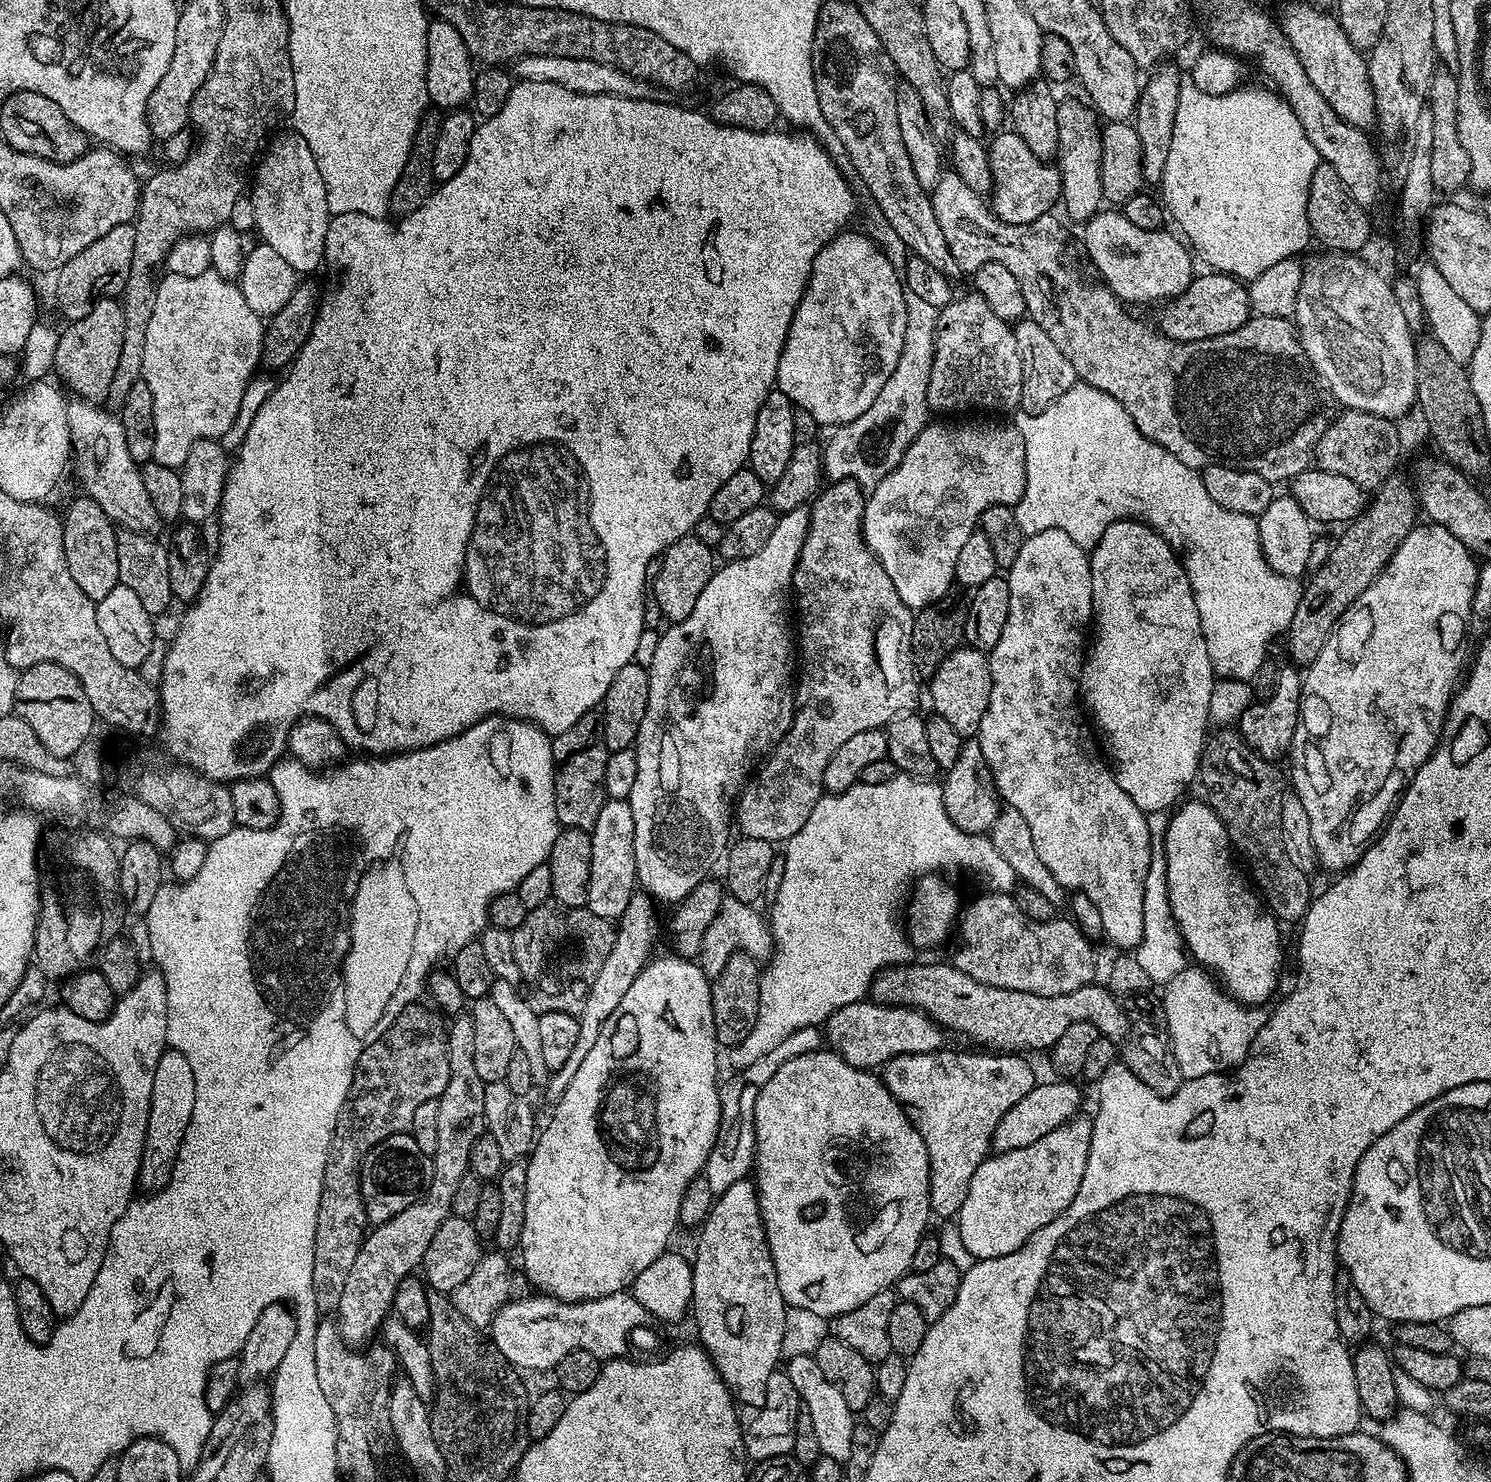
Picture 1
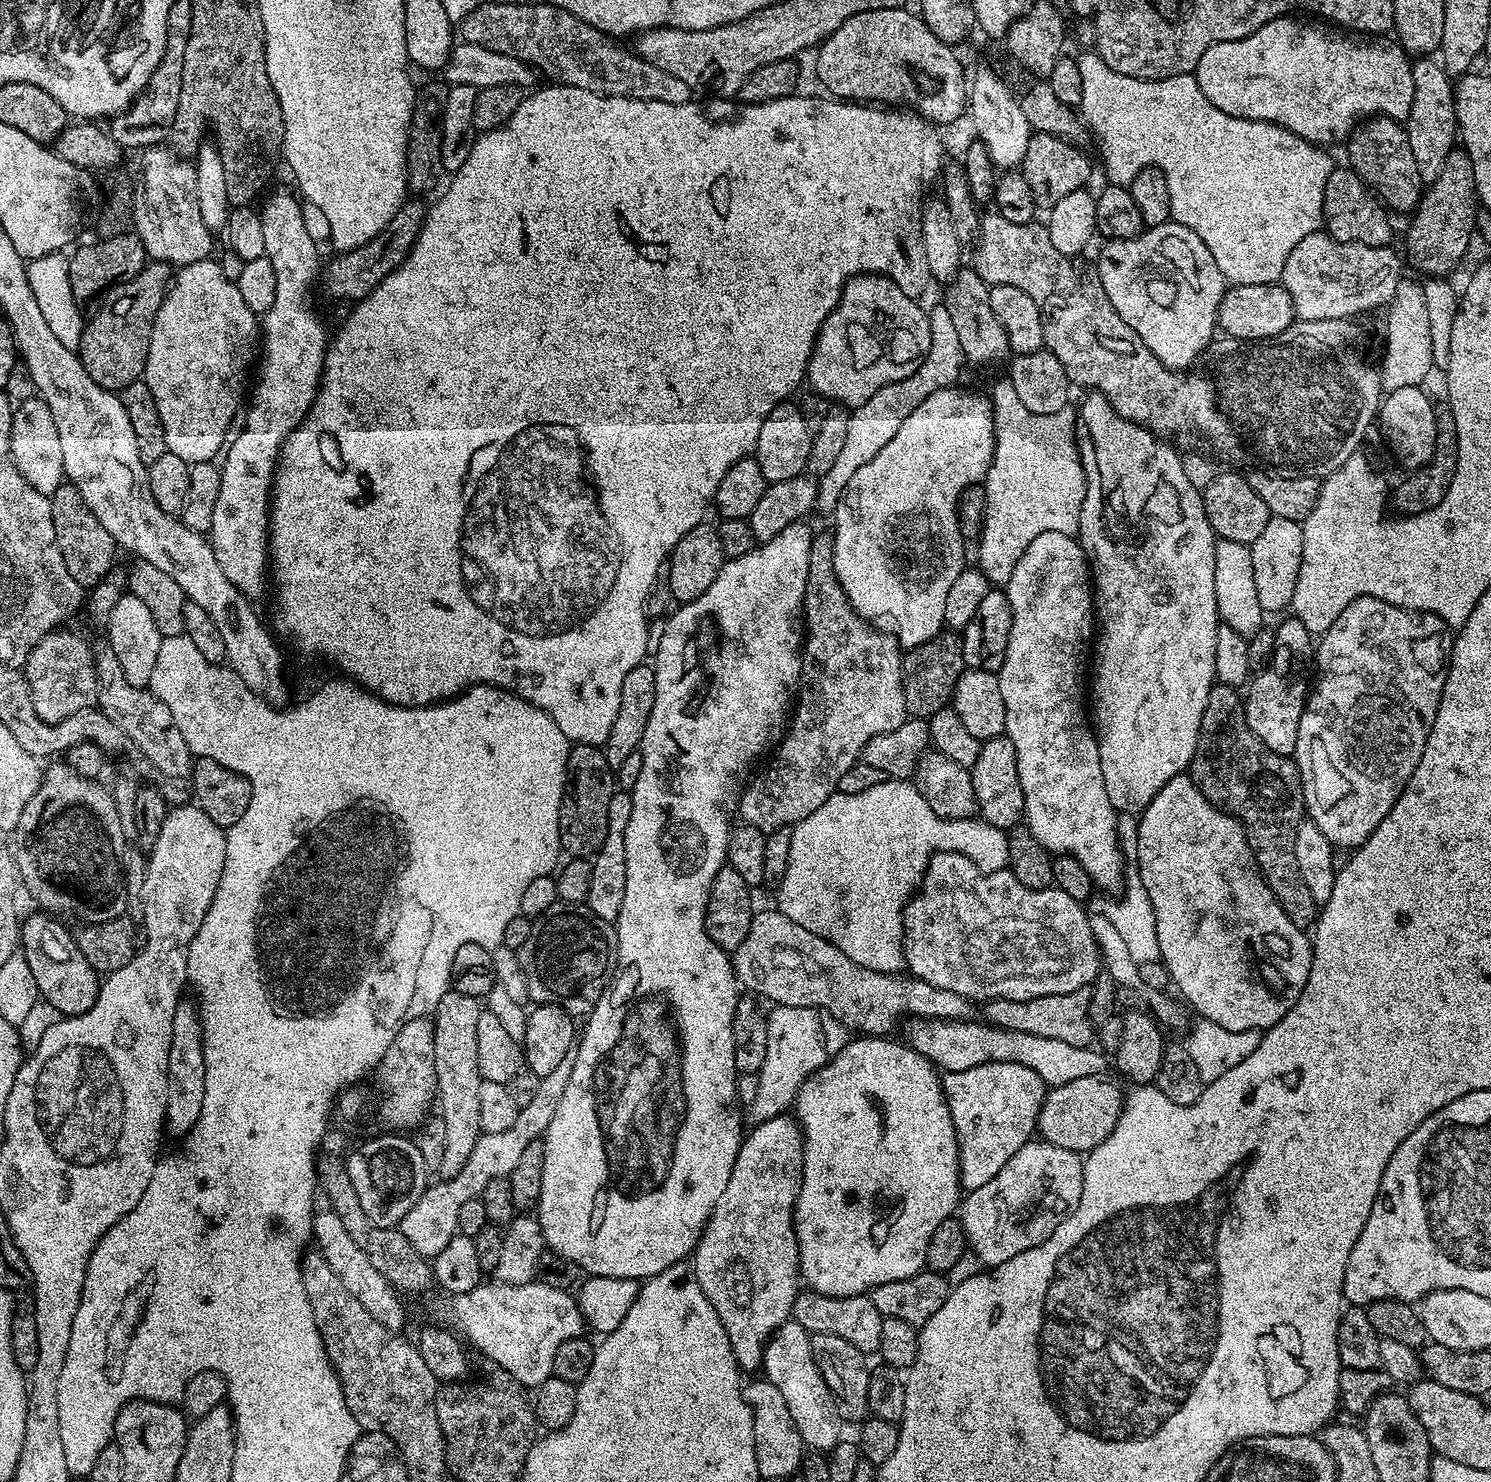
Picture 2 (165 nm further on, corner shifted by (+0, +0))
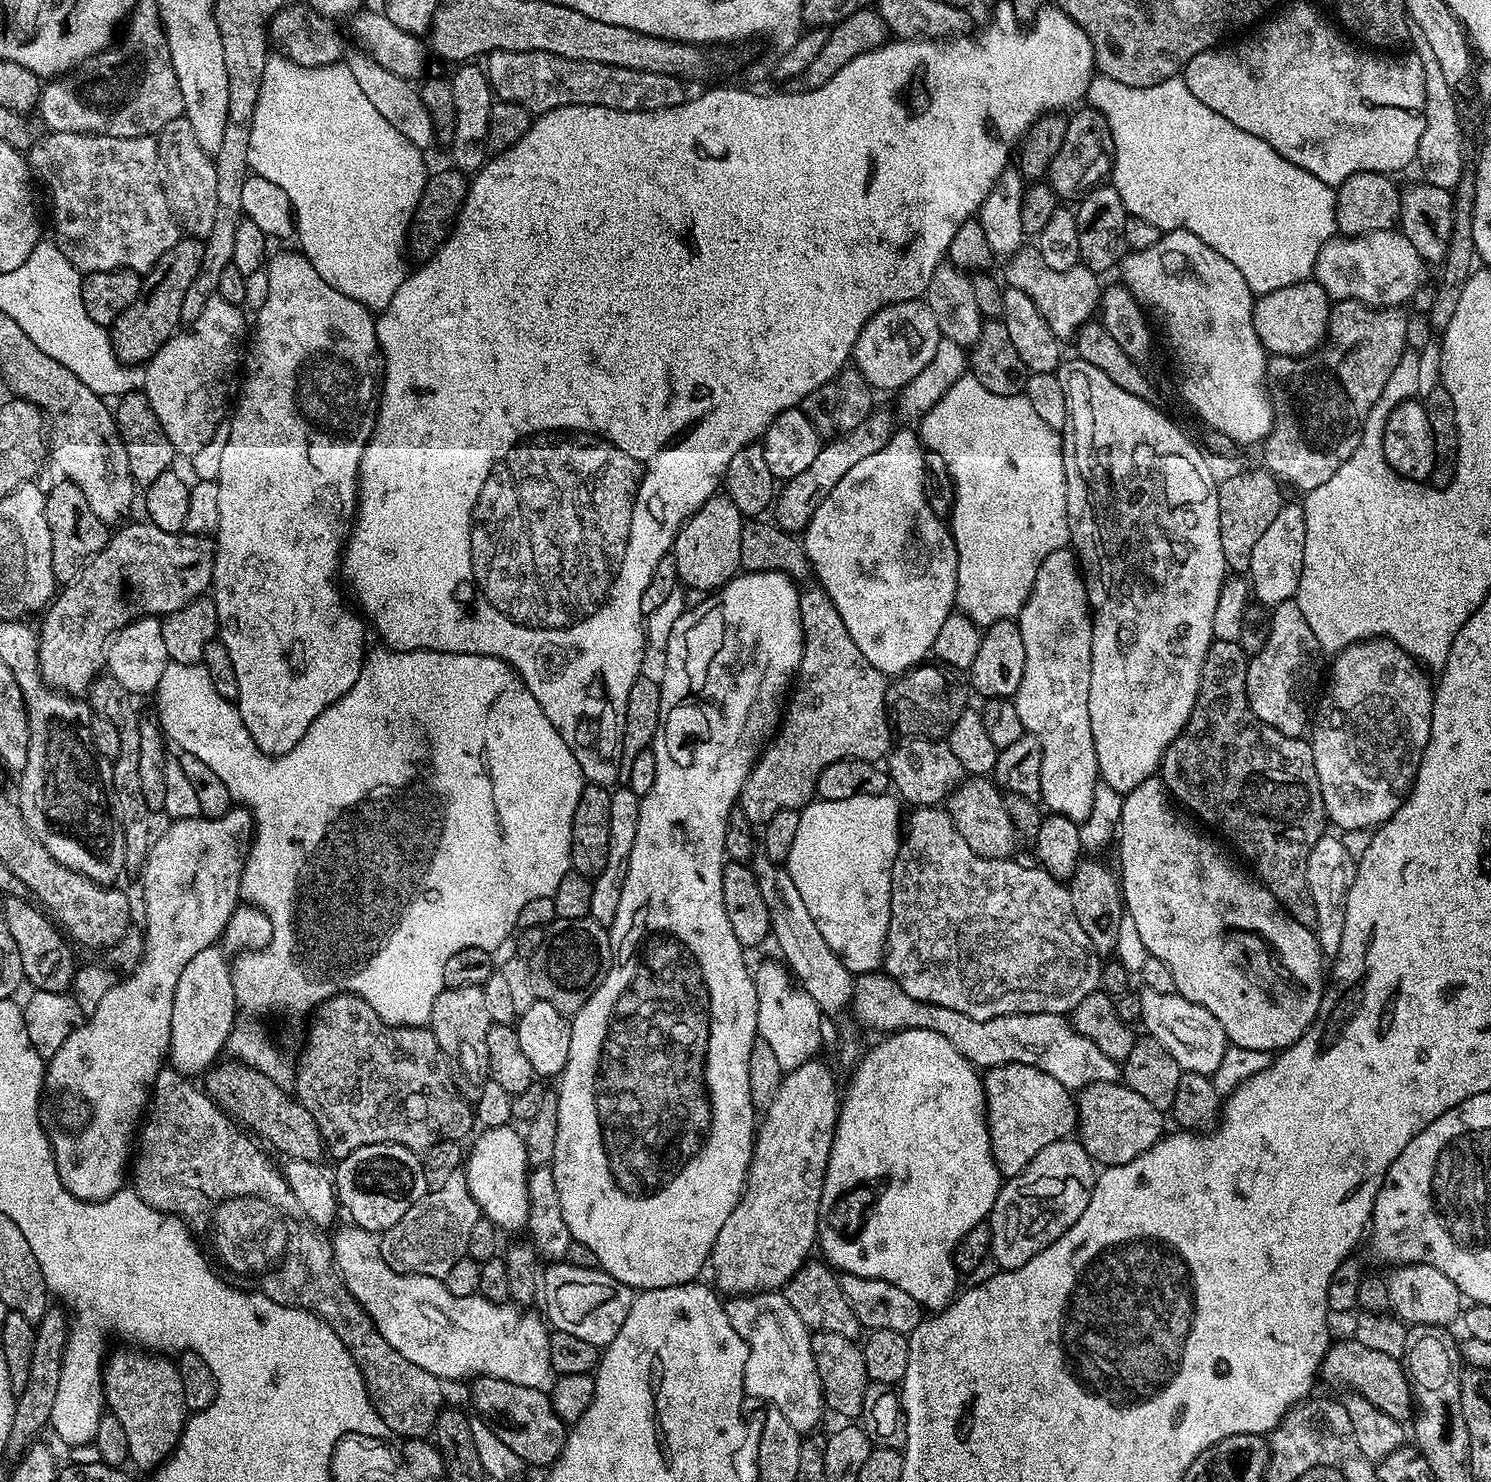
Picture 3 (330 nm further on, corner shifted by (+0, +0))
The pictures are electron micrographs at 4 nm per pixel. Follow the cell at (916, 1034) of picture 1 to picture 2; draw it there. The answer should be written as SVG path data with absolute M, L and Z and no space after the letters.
M915 1019L909 1023L907 1041L909 1047L922 1054L927 1060L936 1065L937 1069L944 1072L957 1072L958 1070L970 1070L974 1066L989 1064L990 1062L1016 1062L1018 1065L1027 1066L1034 1070L1047 1087L1066 1085L1075 1079L1086 1077L1104 1076L1110 1060L1109 1057L1099 1049L1093 1047L1071 1046L1068 1042L1059 1041L1058 1038L1039 1037L1036 1034L1027 1034L1022 1031L1005 1030L996 1028L986 1022L974 1022L975 1020L925 1020Z

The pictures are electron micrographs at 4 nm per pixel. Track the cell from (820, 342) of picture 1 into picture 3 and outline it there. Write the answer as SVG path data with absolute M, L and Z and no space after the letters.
M923 299L891 304L878 310L878 314L866 322L862 334L858 334L854 367L873 389L899 390L911 382L914 374L922 374L922 370L926 370L926 362L934 358L934 350L938 350L941 338L938 322Z

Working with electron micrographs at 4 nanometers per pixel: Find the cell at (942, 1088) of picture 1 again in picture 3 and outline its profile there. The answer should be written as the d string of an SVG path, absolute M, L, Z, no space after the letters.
M1003 1064L987 1069L983 1077L984 1103L988 1118L988 1133L992 1135L992 1153L1001 1177L1016 1176L1038 1154L1059 1140L1067 1140L1078 1128L1078 1104L1073 1093L1058 1078L1050 1078L1042 1070L1025 1064Z

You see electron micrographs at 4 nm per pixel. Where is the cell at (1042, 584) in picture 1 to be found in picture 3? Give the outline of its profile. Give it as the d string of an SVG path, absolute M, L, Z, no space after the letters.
M1071 547L1054 550L1042 562L1042 566L1036 571L1034 586L1026 598L1018 617L1018 623L1022 630L1022 643L1026 646L1026 670L1022 670L1022 682L1018 686L1014 697L1014 703L1018 710L1018 718L1022 718L1022 726L1025 733L1034 735L1038 742L1042 742L1042 786L1039 799L1043 807L1049 813L1065 816L1074 821L1085 820L1090 814L1090 806L1094 806L1094 790L1100 780L1100 767L1094 750L1094 734L1090 734L1090 658L1092 657L1092 613L1088 607L1088 591L1084 585L1082 569L1077 561L1076 553Z

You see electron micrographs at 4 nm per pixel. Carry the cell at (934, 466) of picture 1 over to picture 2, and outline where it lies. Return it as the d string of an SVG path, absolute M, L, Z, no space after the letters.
M960 386L937 390L902 422L898 434L886 442L886 447L850 478L836 511L831 513L834 574L838 574L846 598L861 618L877 616L889 620L901 649L930 642L945 627L950 585L966 567L963 552L966 541L960 534L956 507L965 490L986 479L995 449L991 399L976 392L963 392Z

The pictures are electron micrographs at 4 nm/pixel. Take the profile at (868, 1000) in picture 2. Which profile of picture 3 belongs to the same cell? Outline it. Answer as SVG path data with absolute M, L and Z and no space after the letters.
M880 970L866 972L855 977L850 1012L851 1015L856 1015L866 1027L877 1028L880 1034L899 1032L902 1028L934 1030L945 1036L950 1042L950 1046L954 1046L954 1050L958 1050L958 1054L965 1056L980 1070L997 1068L1003 1064L1034 1066L1038 1070L1050 1074L1050 1078L1058 1078L1058 1082L1062 1082L1062 1086L1066 1086L1069 1090L1079 1090L1098 1082L1117 1082L1122 1076L1117 1061L1106 1058L1106 1054L1102 1054L1102 1050L1098 1050L1098 1046L1093 1040L1075 1032L1072 1028L1072 1021L1067 1015L1039 1012L1038 1014L1010 1014L989 1020L975 1020L966 1014L958 1014L958 1010L950 1010L946 1006L927 1004L910 998L902 990L900 984L895 984L891 976Z

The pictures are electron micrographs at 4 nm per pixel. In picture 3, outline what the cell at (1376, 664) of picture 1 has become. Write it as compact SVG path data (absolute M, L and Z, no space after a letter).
M1377 638L1375 640L1359 640L1357 644L1352 644L1348 648L1343 648L1341 652L1335 653L1333 660L1336 661L1334 661L1332 664L1332 681L1330 681L1328 684L1328 693L1325 694L1324 701L1322 701L1320 704L1320 709L1318 709L1317 712L1315 709L1314 723L1310 728L1310 743L1312 749L1314 750L1314 770L1318 770L1318 782L1320 783L1320 793L1322 794L1322 802L1324 803L1324 815L1329 821L1331 821L1331 823L1333 820L1333 822L1336 823L1338 827L1340 827L1340 830L1343 830L1344 832L1362 832L1365 830L1375 830L1379 828L1380 825L1384 824L1390 817L1392 817L1392 815L1397 812L1397 810L1399 810L1399 808L1404 805L1405 800L1408 798L1408 793L1412 791L1412 783L1416 781L1416 775L1420 769L1420 763L1424 757L1424 751L1428 745L1430 730L1432 729L1432 698L1434 695L1434 684L1431 679L1428 681L1429 673L1425 671L1423 667L1421 667L1417 660L1415 660L1415 658L1412 657L1406 649L1400 647L1398 644L1395 644L1393 640L1385 640L1383 638Z

